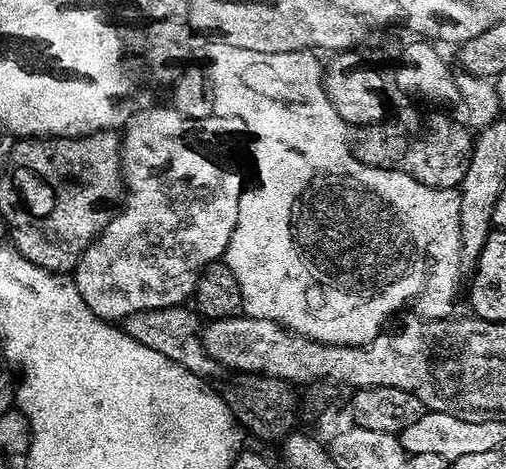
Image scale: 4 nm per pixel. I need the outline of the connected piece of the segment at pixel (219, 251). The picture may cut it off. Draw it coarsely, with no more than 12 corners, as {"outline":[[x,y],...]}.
{"outline":[[147,106],[78,258],[97,317],[182,306],[245,189],[231,126]]}

